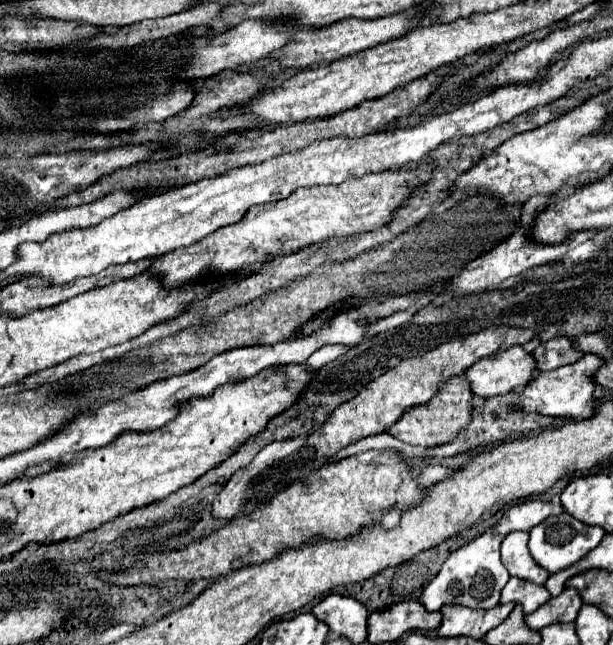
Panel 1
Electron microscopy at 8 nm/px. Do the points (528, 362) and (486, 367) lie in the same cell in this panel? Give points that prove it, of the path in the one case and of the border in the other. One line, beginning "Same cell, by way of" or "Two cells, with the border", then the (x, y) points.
Same cell, by way of (493, 372)

